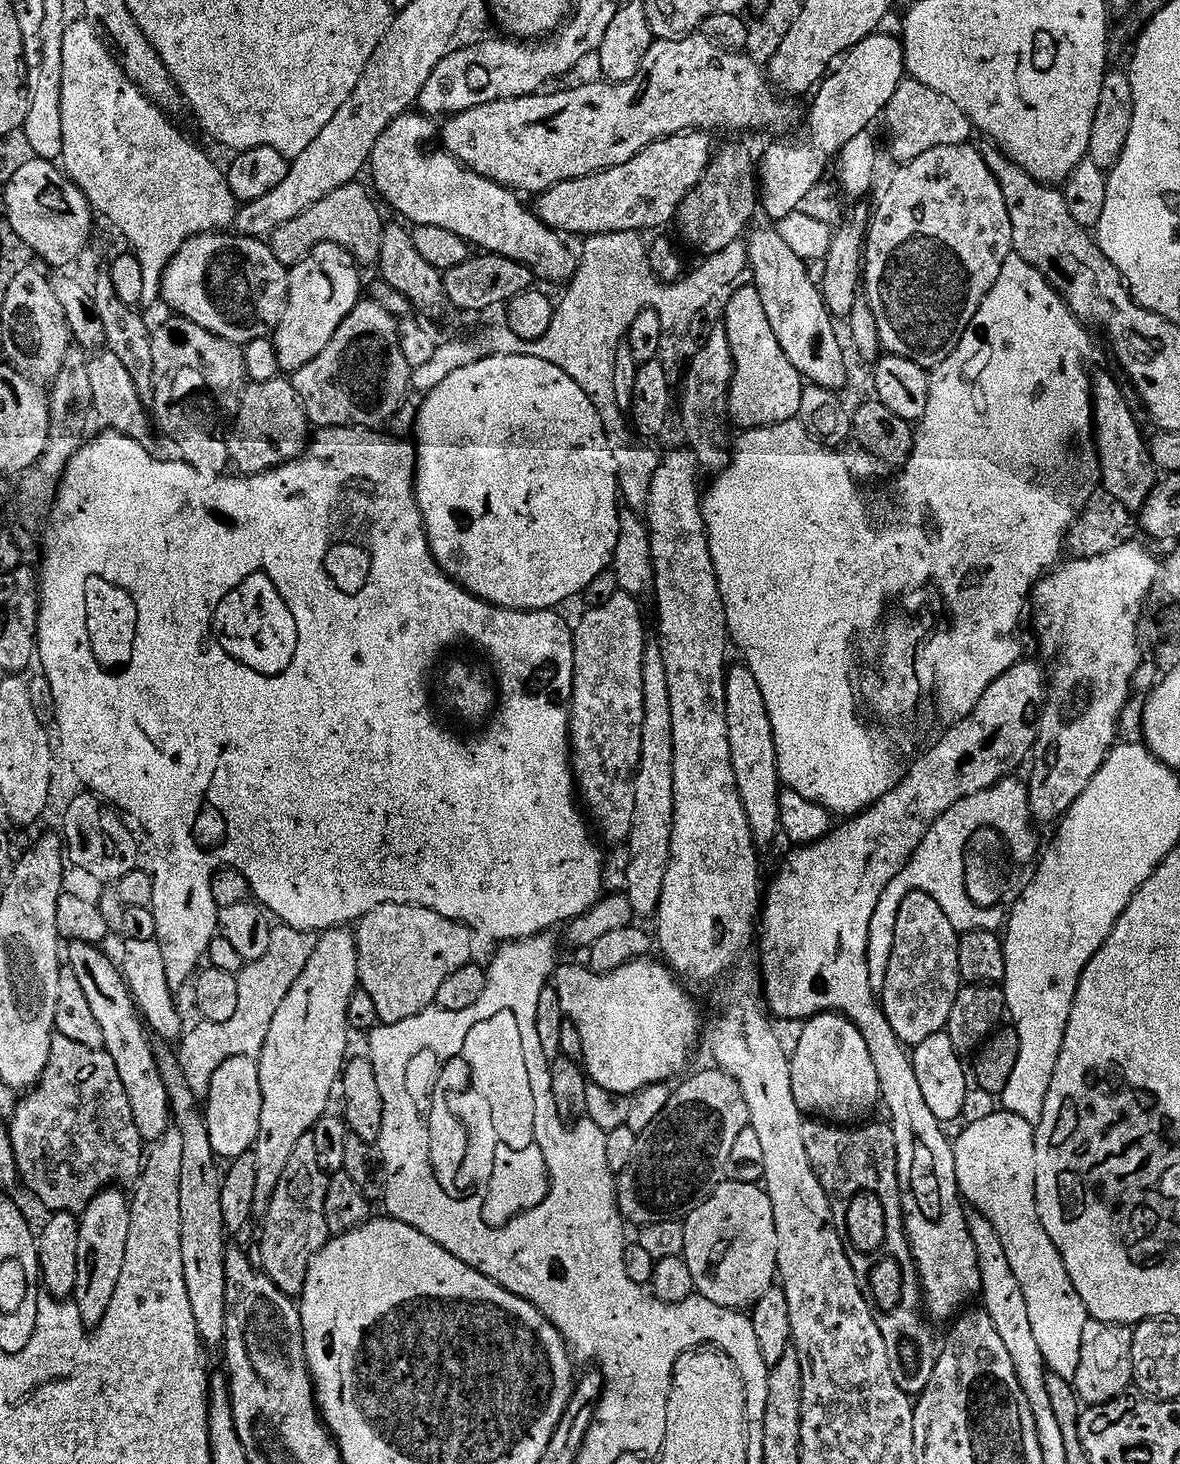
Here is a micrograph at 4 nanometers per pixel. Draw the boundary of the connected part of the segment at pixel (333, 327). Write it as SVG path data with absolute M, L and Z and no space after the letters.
M328 243L315 245L312 253L296 269L291 269L287 303L275 325L274 345L276 355L280 357L281 369L303 370L315 356L322 354L330 338L334 338L338 326L342 326L342 322L362 299L361 269L353 253L347 247L339 248L336 244Z

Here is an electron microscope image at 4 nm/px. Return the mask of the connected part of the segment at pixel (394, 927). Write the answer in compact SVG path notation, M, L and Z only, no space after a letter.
M396 903L379 904L358 921L362 984L371 992L380 1018L411 1016L429 1007L449 976L473 959L467 923L451 920L432 908Z

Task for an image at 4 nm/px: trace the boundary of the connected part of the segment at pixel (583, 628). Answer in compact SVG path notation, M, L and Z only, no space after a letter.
M618 590L607 600L597 603L597 608L592 608L580 620L580 629L577 627L574 632L576 642L576 678L572 689L570 701L570 739L572 741L572 754L574 757L574 774L578 781L582 796L588 799L590 807L596 811L598 819L604 823L604 836L608 840L627 841L632 830L632 819L635 810L635 786L633 781L637 776L637 767L640 765L640 751L642 744L638 744L638 732L643 732L644 719L646 718L646 690L644 689L644 675L646 663L644 664L644 616L640 613L640 604L624 590Z

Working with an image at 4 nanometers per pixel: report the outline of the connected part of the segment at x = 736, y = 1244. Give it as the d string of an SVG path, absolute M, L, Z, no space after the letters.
M759 1183L756 1184L738 1185L736 1199L730 1194L712 1195L683 1221L685 1246L682 1258L694 1278L695 1293L701 1299L711 1299L714 1294L718 1294L718 1302L723 1308L742 1310L748 1302L755 1304L778 1280L778 1254L782 1249L775 1232L774 1210L765 1189Z

